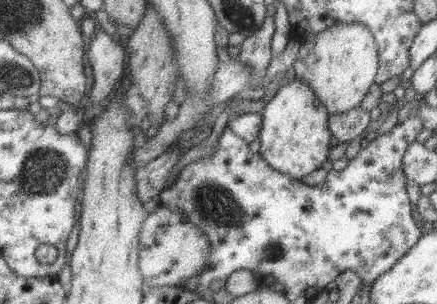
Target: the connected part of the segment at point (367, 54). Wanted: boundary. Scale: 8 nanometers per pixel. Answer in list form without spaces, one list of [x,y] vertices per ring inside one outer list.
[[[356,22],[335,23],[300,43],[297,58],[292,63],[294,78],[315,93],[327,114],[344,113],[359,106],[369,86],[374,83],[378,69],[377,45],[371,31]]]

